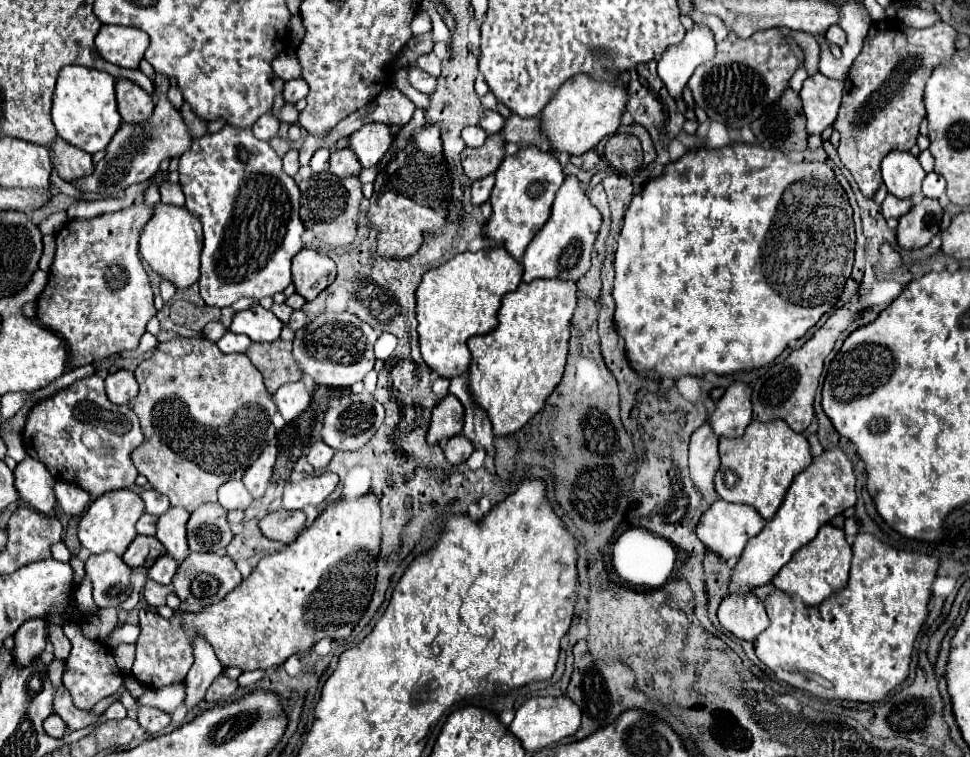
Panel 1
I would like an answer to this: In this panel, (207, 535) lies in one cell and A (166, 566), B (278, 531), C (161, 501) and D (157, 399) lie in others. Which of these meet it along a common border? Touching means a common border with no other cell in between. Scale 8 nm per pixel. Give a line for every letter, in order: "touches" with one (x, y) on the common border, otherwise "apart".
A: apart
B: apart
C: apart
D: touches (202, 505)

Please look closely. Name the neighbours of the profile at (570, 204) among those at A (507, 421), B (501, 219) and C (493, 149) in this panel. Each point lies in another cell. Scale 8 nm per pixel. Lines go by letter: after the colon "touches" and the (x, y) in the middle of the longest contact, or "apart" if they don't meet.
A: touches (548, 278)
B: touches (546, 221)
C: apart

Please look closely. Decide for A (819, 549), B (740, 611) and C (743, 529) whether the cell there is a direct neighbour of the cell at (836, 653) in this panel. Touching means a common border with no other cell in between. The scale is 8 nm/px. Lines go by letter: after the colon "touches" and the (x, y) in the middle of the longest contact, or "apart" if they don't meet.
A: touches (830, 595)
B: touches (767, 617)
C: apart

